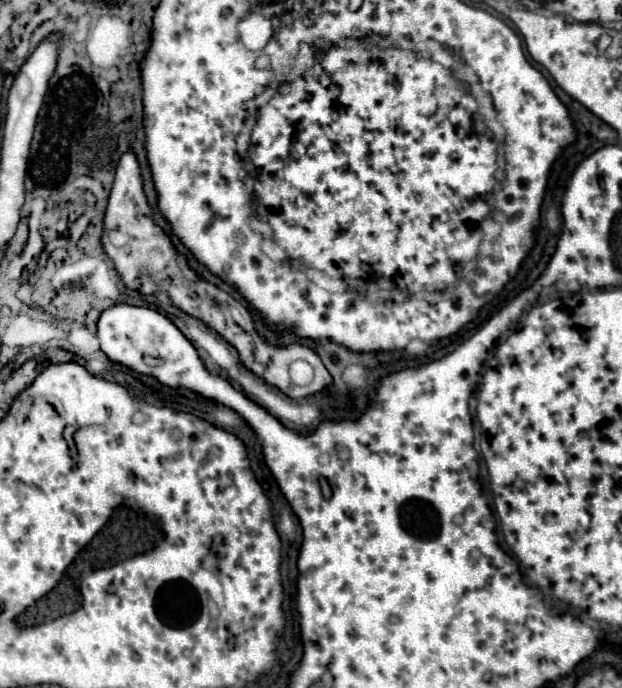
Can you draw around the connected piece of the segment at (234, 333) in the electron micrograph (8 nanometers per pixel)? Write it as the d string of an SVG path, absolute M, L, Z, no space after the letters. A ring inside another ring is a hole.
M127 150L115 172L113 190L109 196L107 212L105 212L105 232L103 232L103 246L107 256L113 260L117 272L121 274L123 282L131 290L139 290L143 294L151 294L155 290L165 290L171 296L171 302L181 308L183 312L203 320L207 326L217 330L229 344L233 344L241 356L241 362L255 372L257 376L265 378L269 384L277 386L289 398L305 398L309 394L321 392L325 386L331 384L331 376L323 366L321 358L305 344L293 342L289 346L269 344L265 338L259 336L253 324L253 316L247 306L235 300L225 290L217 288L215 284L203 280L187 262L183 254L171 244L171 238L155 224L151 216L151 206L143 192L143 178L137 156L133 150ZM295 360L305 360L315 368L315 378L309 386L295 386L289 378L289 366Z

